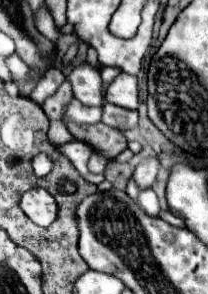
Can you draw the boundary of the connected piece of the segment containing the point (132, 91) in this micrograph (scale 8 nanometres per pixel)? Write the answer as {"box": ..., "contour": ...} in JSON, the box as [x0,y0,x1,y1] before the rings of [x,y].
{"box":[106,73,138,109],"contour":[[[120,73],[106,89],[106,101],[124,109],[138,109],[138,83],[134,75]]]}

